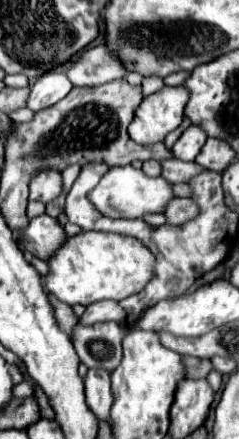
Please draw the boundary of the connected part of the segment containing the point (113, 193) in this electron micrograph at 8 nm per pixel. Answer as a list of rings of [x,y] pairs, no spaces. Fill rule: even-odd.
[[[132,165],[126,167],[118,167],[118,169],[108,169],[104,173],[104,177],[100,179],[100,183],[88,193],[88,199],[92,201],[92,205],[106,217],[112,219],[138,219],[144,213],[162,213],[162,209],[166,207],[166,201],[170,201],[172,195],[172,187],[168,181],[164,181],[162,177],[146,177],[142,173],[142,169],[134,169]]]

